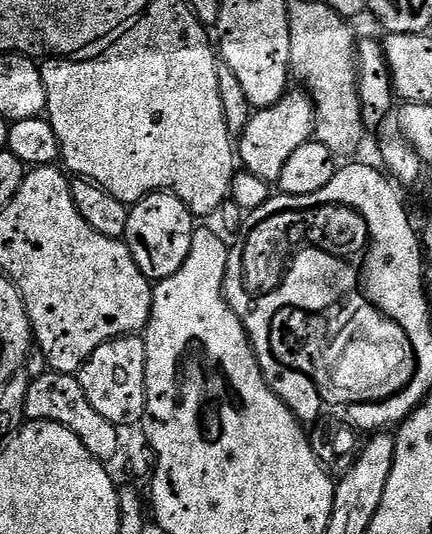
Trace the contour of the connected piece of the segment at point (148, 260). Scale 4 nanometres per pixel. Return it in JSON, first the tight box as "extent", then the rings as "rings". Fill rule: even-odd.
{"extent":[123,192,194,282],"rings":[[[152,192],[131,205],[123,241],[127,244],[138,270],[147,280],[159,282],[182,270],[182,262],[190,254],[194,231],[192,212],[171,192]]]}

